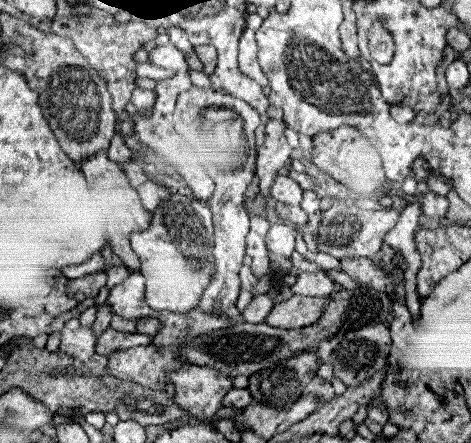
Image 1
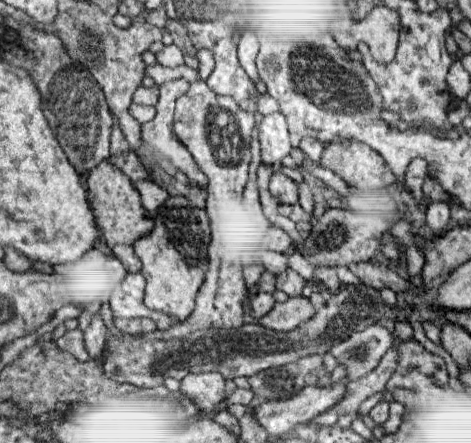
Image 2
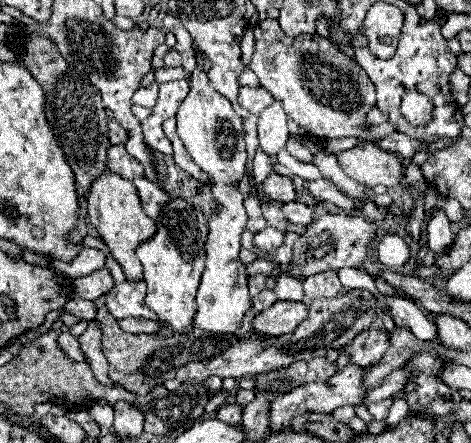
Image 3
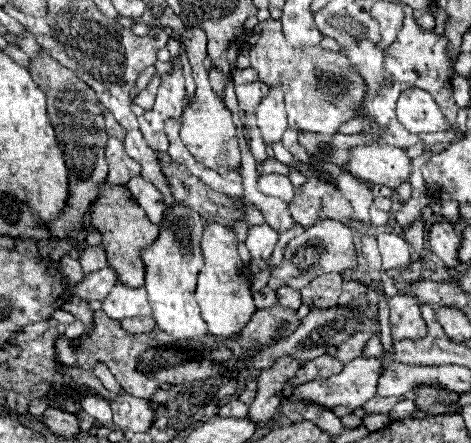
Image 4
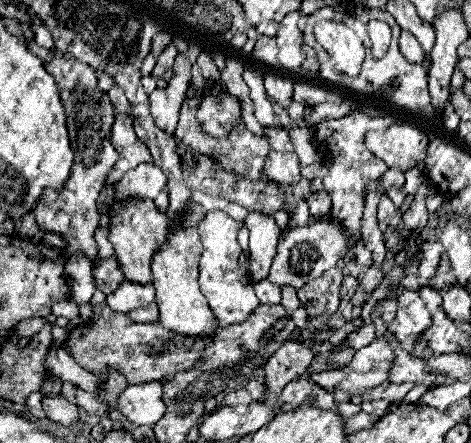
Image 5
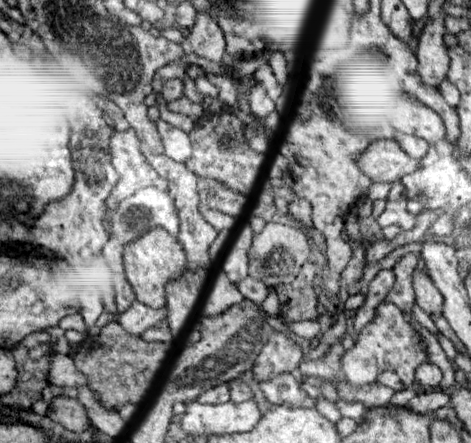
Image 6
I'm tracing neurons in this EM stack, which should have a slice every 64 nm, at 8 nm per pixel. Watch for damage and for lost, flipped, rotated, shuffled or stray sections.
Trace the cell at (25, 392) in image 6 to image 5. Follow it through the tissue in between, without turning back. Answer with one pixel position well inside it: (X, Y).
(24, 370)

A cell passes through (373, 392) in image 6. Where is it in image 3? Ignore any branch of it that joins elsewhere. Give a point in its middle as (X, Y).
(378, 410)

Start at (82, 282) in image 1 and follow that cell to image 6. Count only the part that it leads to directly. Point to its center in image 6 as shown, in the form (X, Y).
(125, 294)

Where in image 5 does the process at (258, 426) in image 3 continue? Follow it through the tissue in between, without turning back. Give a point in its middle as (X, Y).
(293, 360)

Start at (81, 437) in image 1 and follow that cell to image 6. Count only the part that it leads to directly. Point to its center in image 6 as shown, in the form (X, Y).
(70, 413)

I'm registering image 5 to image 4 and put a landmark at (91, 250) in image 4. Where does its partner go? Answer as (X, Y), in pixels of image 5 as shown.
(97, 239)

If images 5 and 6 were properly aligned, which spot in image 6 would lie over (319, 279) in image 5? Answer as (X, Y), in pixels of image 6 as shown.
(300, 275)

